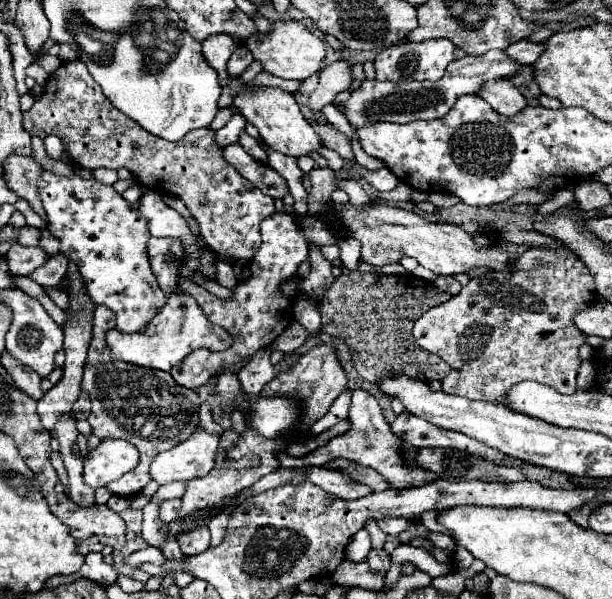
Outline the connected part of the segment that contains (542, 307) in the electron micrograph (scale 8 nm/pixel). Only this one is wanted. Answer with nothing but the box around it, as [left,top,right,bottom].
[413,247,595,403]

